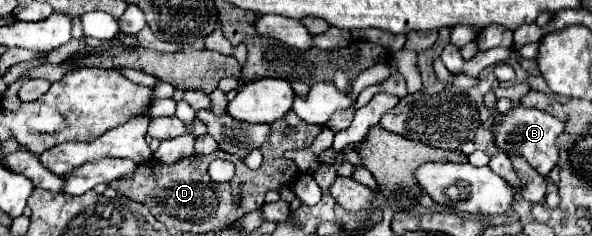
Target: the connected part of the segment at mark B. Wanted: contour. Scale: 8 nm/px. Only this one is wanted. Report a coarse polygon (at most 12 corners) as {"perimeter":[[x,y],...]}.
{"perimeter":[[517,105],[495,143],[545,177],[559,159],[565,123]]}

